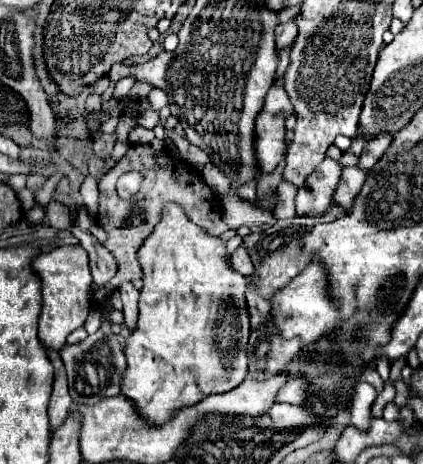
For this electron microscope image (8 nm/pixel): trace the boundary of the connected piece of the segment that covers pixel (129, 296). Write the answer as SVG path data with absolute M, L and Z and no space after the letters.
M122 283L120 287L128 287L122 289L122 303L124 303L124 323L128 325L128 329L132 329L136 325L136 317L138 317L138 289L132 289L132 283Z

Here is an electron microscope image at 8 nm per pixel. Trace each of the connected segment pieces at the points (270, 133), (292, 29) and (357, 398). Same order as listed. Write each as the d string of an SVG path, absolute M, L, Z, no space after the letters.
M276 81L264 99L264 107L260 109L254 121L254 139L256 139L256 167L260 173L272 173L276 165L286 155L284 145L284 121L292 115L292 103L284 93L284 81Z
M292 19L290 23L282 23L282 25L276 27L276 49L278 49L278 53L280 53L284 47L288 47L288 45L294 43L296 33L298 33L298 29L296 29L294 19Z
M360 383L354 395L354 403L350 407L350 415L352 415L352 425L356 425L356 429L360 431L368 431L371 423L371 407L376 399L376 391L372 389L372 385L368 383Z

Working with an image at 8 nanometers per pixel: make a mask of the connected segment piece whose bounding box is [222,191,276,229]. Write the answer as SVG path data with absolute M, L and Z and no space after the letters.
M234 191L222 195L222 205L224 205L224 219L230 225L230 229L238 229L242 225L254 227L254 225L272 225L274 213L262 207L254 207L252 203L240 199Z

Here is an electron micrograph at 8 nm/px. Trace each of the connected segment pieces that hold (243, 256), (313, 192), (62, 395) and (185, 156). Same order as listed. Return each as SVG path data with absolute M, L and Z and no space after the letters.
M240 245L240 247L232 253L230 261L232 261L232 267L234 267L238 273L242 273L242 275L250 275L250 273L254 271L254 265L252 265L252 261L250 261L244 245Z
M324 159L304 181L296 195L296 215L322 215L332 205L332 193L340 181L338 161Z
M48 351L48 357L54 365L54 389L52 389L52 397L48 401L48 419L50 419L50 437L52 437L54 431L68 417L70 407L72 407L72 399L70 399L70 393L68 393L64 363L60 361L58 351Z
M166 129L165 135L174 141L180 157L184 161L201 166L205 166L210 162L208 155L204 151L190 142L186 142L187 140L179 136L174 129Z

